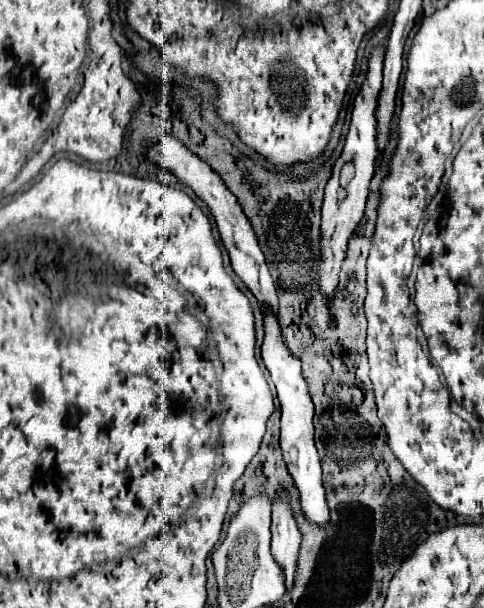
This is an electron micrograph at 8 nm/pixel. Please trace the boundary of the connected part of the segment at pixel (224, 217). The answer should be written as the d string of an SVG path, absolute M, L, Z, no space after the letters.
M162 132L162 134L160 134L158 144L146 148L146 158L152 160L152 162L156 162L156 164L160 164L164 170L172 172L178 180L182 180L186 186L190 186L198 198L202 198L202 200L208 204L208 208L210 208L210 212L212 212L212 216L214 216L214 220L216 220L220 238L222 238L222 242L224 242L224 246L226 246L226 250L228 250L228 254L230 254L232 268L234 268L236 276L238 276L238 278L250 288L250 292L258 298L262 310L268 308L268 312L270 312L274 318L278 318L278 294L276 294L276 284L274 284L274 280L272 280L272 276L270 276L270 272L268 272L268 266L266 266L266 262L264 262L264 254L262 254L262 250L260 250L260 246L258 246L256 234L254 234L254 230L252 230L248 218L244 216L244 212L242 212L242 208L240 208L236 196L224 186L224 182L220 180L220 176L218 176L204 160L200 160L194 152L190 152L178 138L174 138L174 136L168 134L168 132Z

